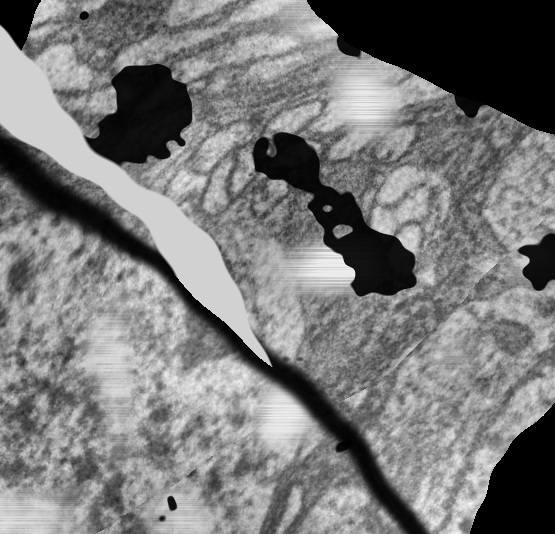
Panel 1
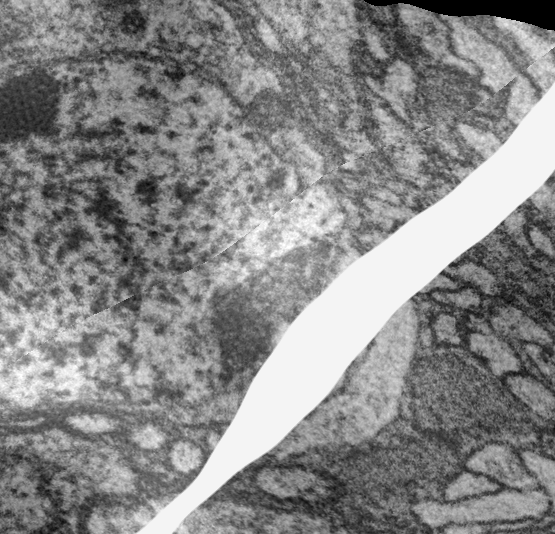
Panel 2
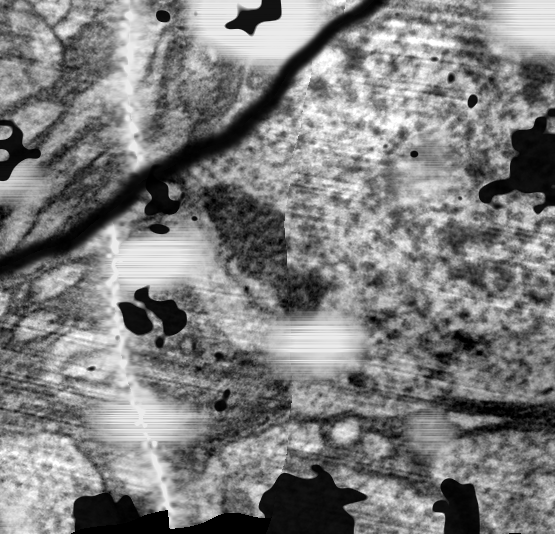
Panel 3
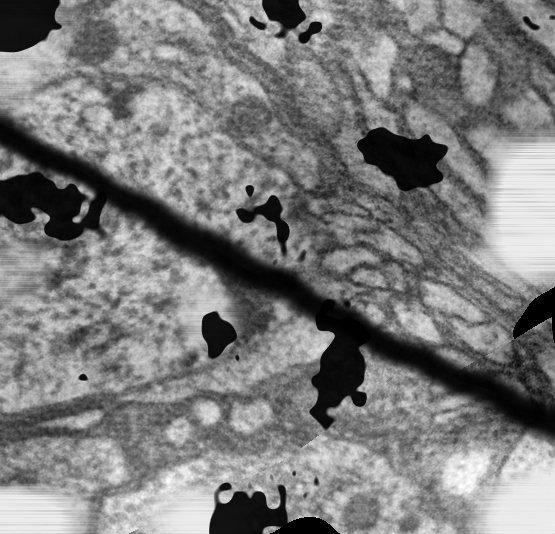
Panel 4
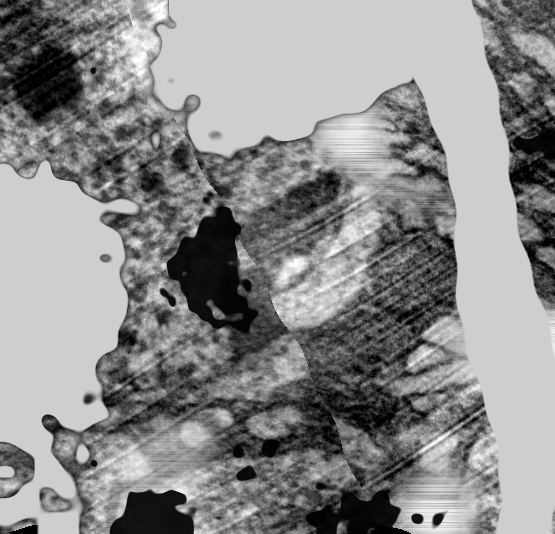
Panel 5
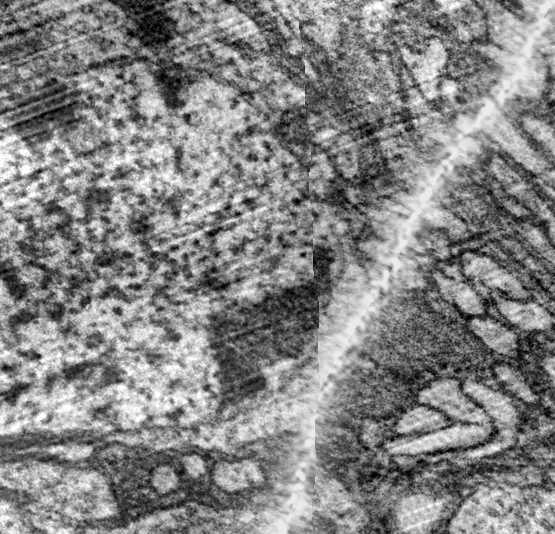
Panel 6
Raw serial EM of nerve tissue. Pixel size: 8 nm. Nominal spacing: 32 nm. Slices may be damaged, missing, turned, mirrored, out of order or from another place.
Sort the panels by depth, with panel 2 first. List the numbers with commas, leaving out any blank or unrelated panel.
2, 5, 6, 4, 3, 1

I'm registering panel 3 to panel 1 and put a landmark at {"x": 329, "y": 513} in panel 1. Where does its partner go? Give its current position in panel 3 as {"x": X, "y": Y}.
{"x": 464, "y": 454}

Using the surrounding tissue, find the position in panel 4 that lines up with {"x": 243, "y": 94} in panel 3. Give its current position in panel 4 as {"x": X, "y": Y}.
{"x": 276, "y": 126}

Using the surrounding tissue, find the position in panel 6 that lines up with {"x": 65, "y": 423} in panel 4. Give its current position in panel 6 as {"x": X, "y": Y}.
{"x": 54, "y": 451}

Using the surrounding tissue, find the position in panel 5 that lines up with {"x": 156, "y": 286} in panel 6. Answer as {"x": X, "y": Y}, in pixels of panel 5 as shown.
{"x": 169, "y": 242}

